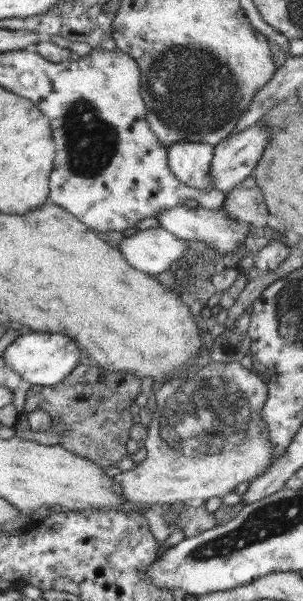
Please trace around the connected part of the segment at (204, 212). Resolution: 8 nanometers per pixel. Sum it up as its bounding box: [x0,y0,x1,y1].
[156,206,247,255]

